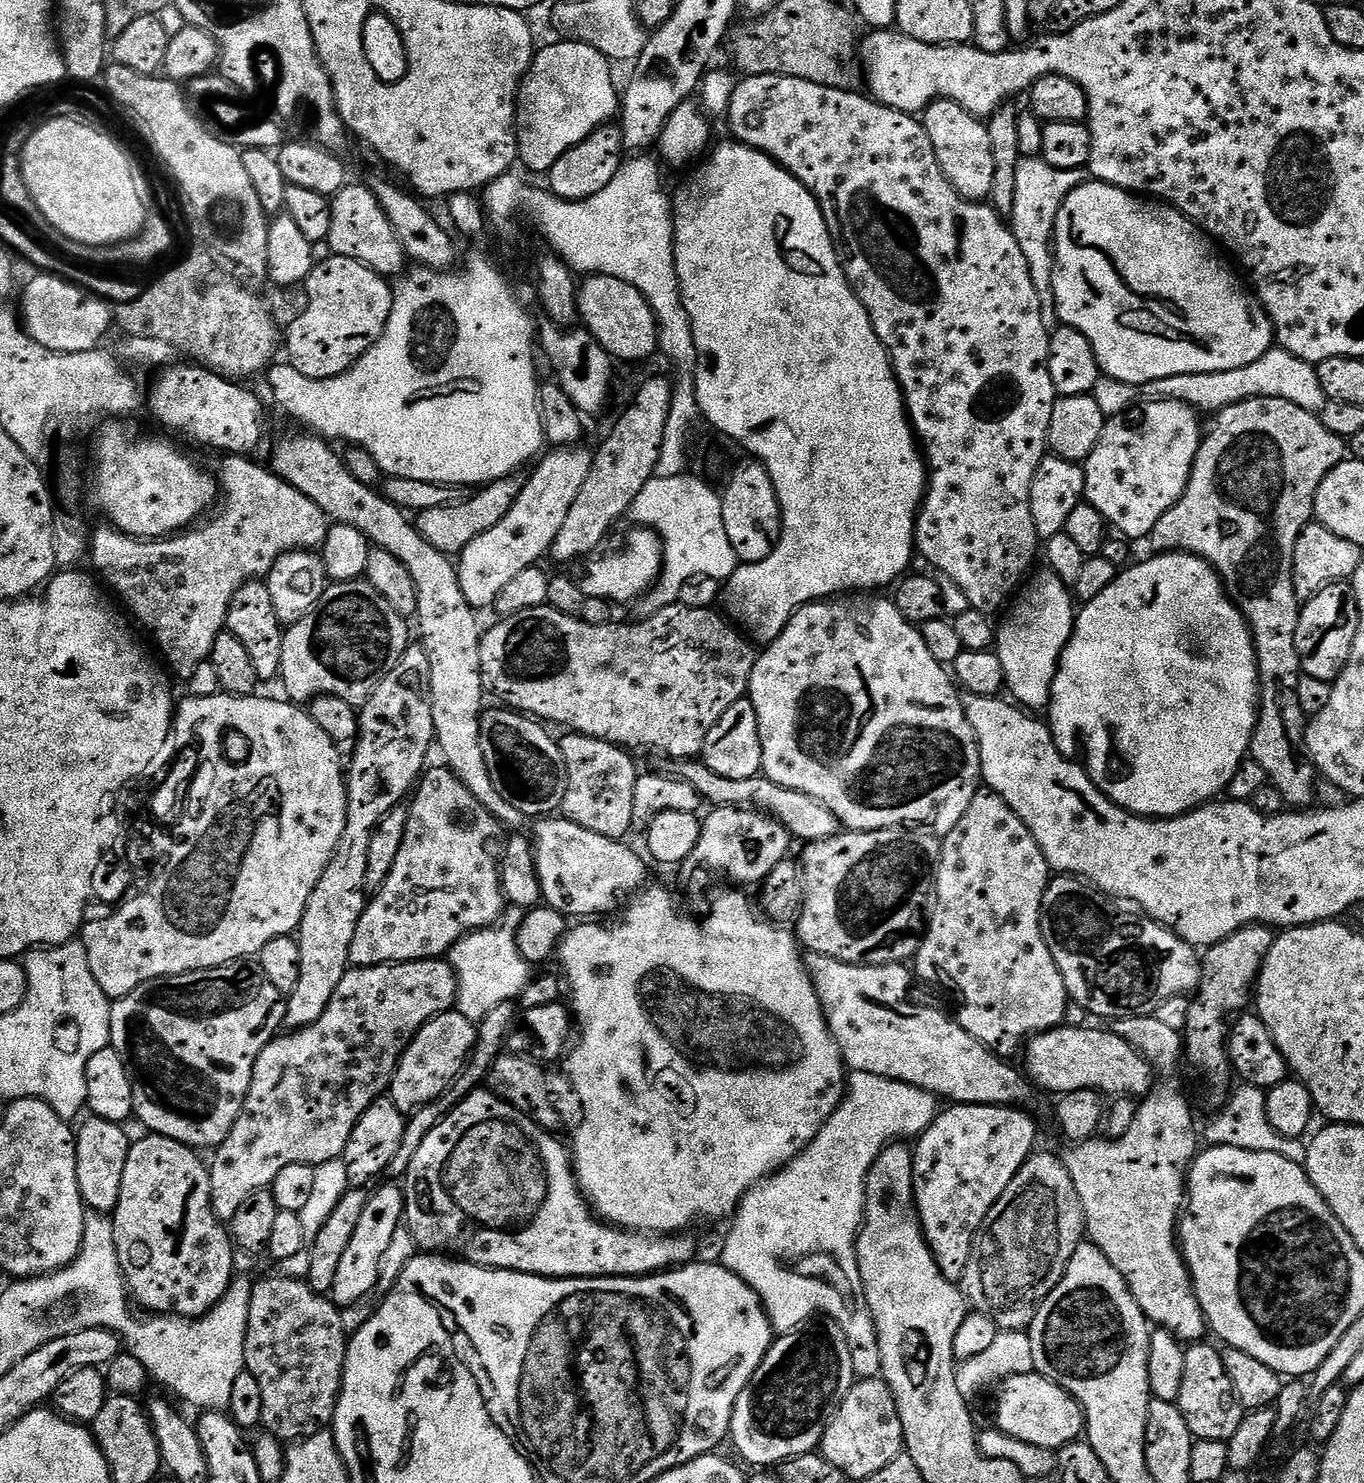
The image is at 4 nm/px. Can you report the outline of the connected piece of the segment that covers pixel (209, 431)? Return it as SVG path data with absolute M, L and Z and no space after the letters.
M173 363L150 384L146 404L166 425L193 436L200 444L217 448L220 454L252 454L264 440L264 404L243 383L228 380L195 363Z

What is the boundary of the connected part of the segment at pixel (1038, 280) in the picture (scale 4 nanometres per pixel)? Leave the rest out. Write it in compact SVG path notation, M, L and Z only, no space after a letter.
M1021 157L1017 169L1017 189L1015 191L1014 210L1010 217L1010 227L1018 240L1018 246L1026 257L1030 266L1030 274L1034 281L1034 288L1038 292L1042 306L1042 326L1046 327L1049 334L1060 327L1057 314L1056 299L1053 292L1053 275L1056 273L1056 257L1054 253L1053 238L1057 216L1066 198L1080 184L1091 179L1091 172L1086 168L1074 170L1058 170L1050 166L1041 157Z

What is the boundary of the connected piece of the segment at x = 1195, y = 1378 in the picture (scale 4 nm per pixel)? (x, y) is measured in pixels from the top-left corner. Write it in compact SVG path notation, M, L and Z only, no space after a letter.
M1192 1342L1185 1347L1186 1374L1183 1375L1182 1394L1178 1403L1182 1418L1186 1418L1186 1426L1190 1426L1196 1440L1222 1443L1234 1438L1238 1426L1242 1426L1246 1410L1234 1394L1230 1374L1226 1372L1220 1357L1221 1349L1208 1343Z

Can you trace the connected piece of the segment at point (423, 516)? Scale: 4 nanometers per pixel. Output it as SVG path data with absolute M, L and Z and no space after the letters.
M513 474L501 480L495 480L493 484L483 485L475 491L478 493L474 496L465 495L455 504L434 506L434 510L419 513L420 533L440 552L459 554L466 546L470 546L470 542L474 542L474 538L478 538L478 534L486 534L486 530L494 530L494 526L498 526L498 522L502 522L502 518L510 514L514 502L518 502L521 487L521 477Z

